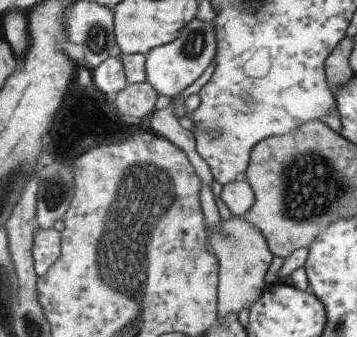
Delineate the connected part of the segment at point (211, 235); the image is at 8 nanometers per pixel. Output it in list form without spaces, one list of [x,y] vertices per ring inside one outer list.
[[[231,216],[226,220],[220,218],[218,232],[205,227],[206,250],[217,260],[217,317],[216,320],[225,320],[225,316],[238,316],[243,307],[251,307],[266,286],[263,276],[273,254],[268,250],[264,235],[242,217]]]

